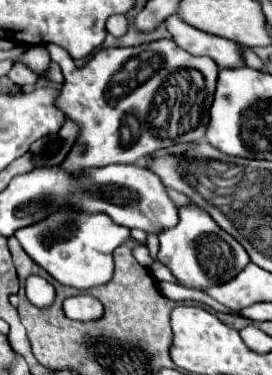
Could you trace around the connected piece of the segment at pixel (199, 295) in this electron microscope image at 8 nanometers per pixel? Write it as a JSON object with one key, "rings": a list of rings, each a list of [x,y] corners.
{"rings":[[[160,282],[159,287],[163,292],[163,295],[171,300],[174,301],[194,300],[206,304],[208,306],[211,306],[217,312],[230,313],[230,310],[227,309],[227,307],[220,305],[216,300],[211,299],[211,296],[209,296],[205,292],[188,289],[181,285],[169,282]]]}

